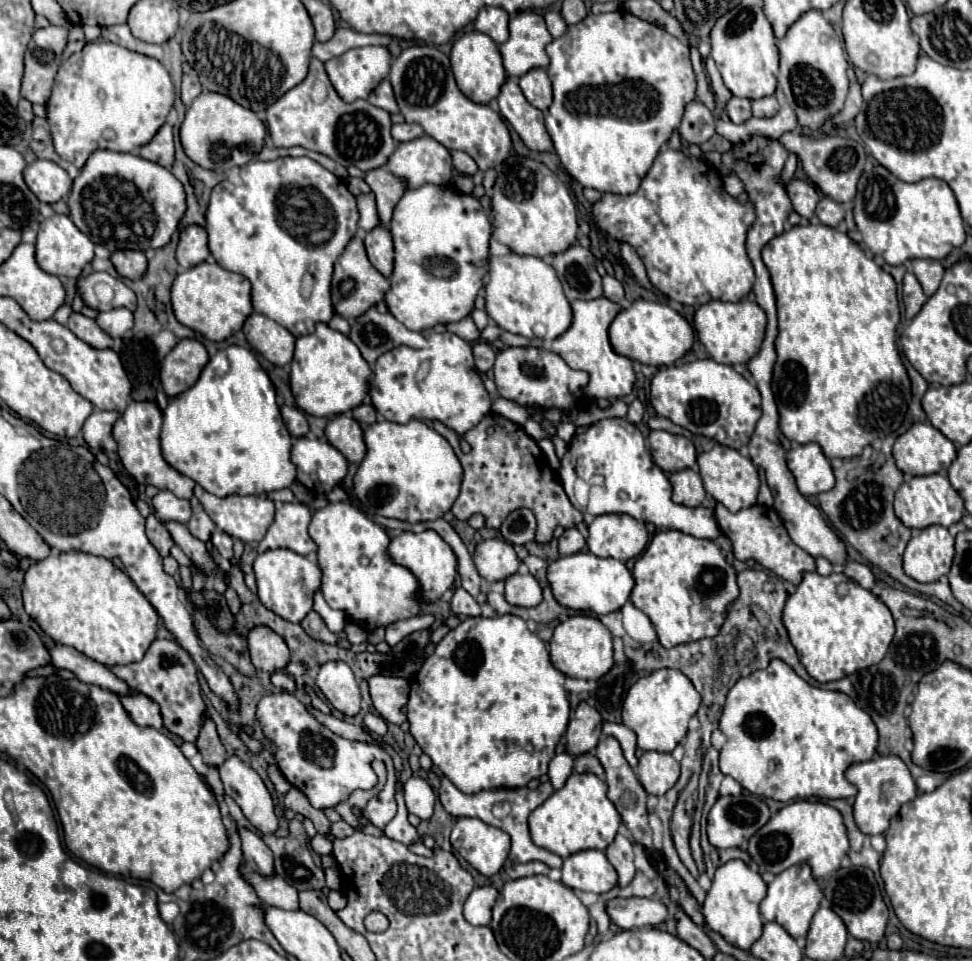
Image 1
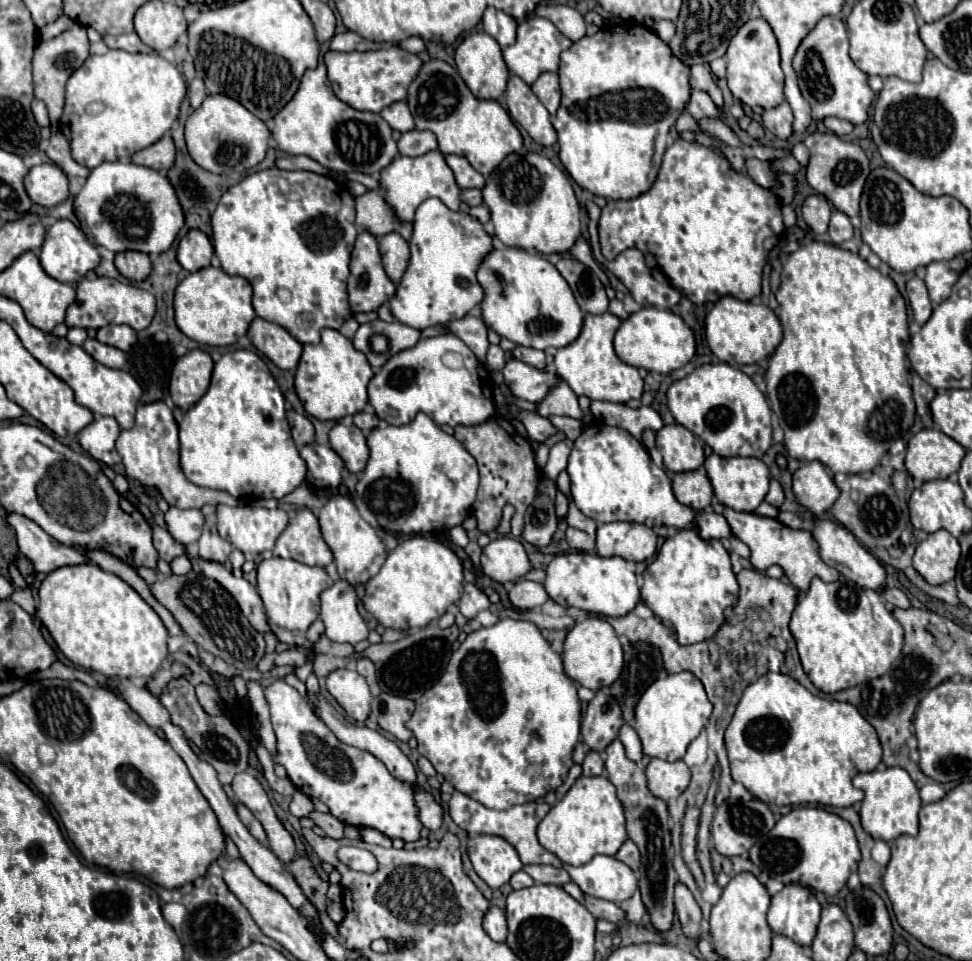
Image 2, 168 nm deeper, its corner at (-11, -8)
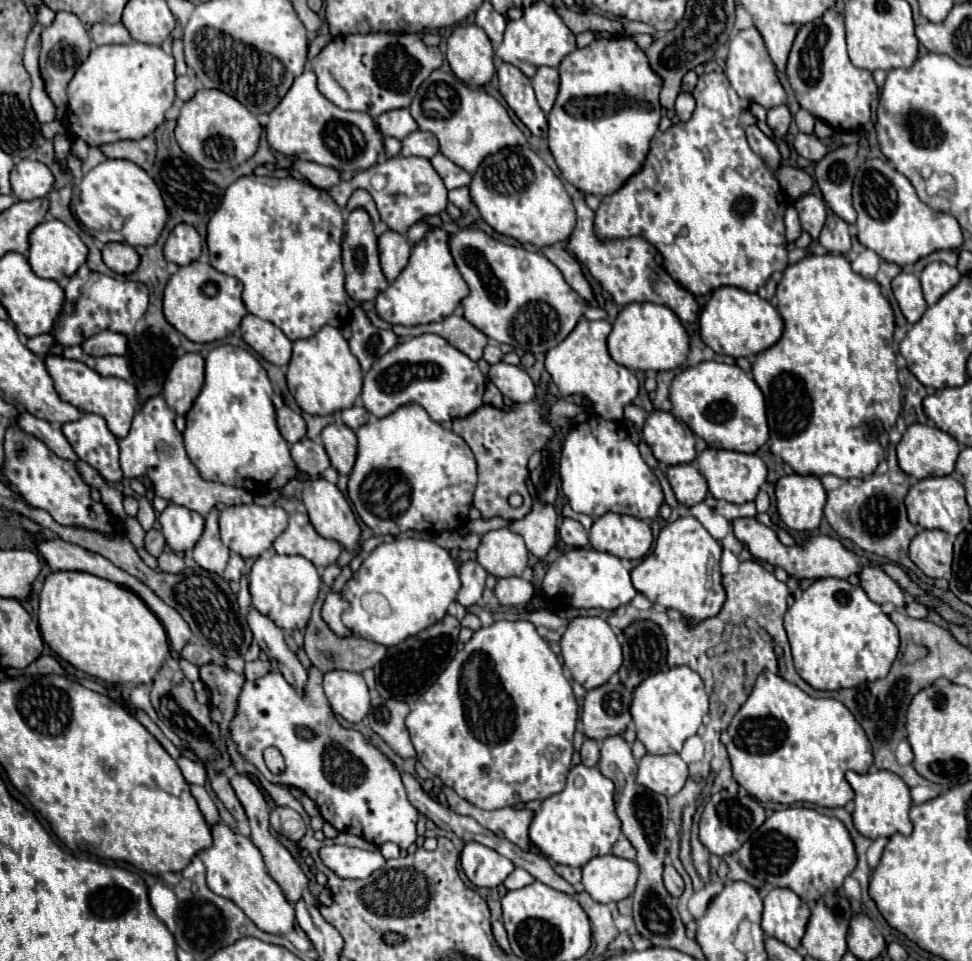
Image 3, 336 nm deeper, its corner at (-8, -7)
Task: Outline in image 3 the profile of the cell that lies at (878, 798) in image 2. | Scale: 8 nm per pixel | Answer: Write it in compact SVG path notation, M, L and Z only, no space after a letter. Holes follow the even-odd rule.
M854 771L846 773L846 781L854 789L854 827L868 839L876 837L890 837L894 833L910 835L912 833L912 823L908 817L912 799L910 799L910 789L904 785L900 777L896 777L890 771L876 771L876 773L864 773L858 775Z

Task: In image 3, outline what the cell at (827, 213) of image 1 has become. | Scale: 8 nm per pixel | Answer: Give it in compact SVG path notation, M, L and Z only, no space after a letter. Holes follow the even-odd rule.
M828 211L828 219L826 219L826 225L824 225L818 241L828 253L848 255L848 251L850 251L848 223L842 221L840 217L836 217L832 211Z

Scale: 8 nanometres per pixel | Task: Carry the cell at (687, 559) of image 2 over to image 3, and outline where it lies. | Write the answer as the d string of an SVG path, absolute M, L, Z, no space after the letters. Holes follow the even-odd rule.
M678 517L662 527L654 551L632 569L632 583L652 603L680 611L694 625L714 617L724 605L724 587L720 583L722 575L718 567L720 555L720 543L696 517Z

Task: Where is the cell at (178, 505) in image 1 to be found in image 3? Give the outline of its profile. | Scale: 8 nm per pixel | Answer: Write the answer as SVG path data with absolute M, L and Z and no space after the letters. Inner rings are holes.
M170 503L158 517L168 547L174 553L190 551L204 531L204 519L186 507Z

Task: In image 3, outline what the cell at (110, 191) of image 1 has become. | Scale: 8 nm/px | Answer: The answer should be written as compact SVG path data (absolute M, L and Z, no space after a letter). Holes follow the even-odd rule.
M106 159L84 175L80 183L80 203L76 205L76 215L82 227L90 229L92 237L98 241L120 241L132 247L152 245L168 221L168 211L164 209L160 189L152 177L148 177L138 165L122 159Z

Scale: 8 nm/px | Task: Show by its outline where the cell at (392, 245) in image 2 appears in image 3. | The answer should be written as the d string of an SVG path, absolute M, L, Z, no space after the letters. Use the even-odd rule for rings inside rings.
M390 229L378 237L378 249L380 249L382 271L386 279L392 283L400 275L400 271L408 265L412 249L404 235Z

